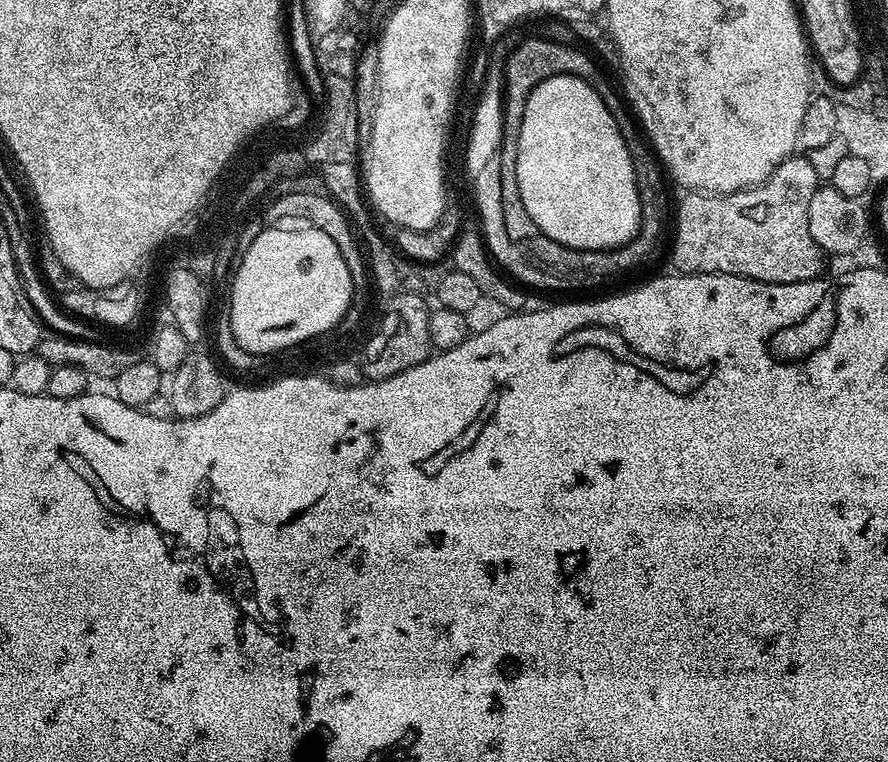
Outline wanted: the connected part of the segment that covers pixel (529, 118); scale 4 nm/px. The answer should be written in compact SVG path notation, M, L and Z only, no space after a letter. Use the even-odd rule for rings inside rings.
M555 76L546 78L534 86L530 98L524 107L522 114L521 132L518 134L518 190L522 194L522 206L526 206L526 214L534 218L537 233L541 237L552 240L561 248L577 248L578 251L594 250L606 251L610 248L620 248L623 244L629 243L639 230L640 204L638 186L635 184L635 170L627 150L626 142L614 114L610 114L605 97L592 89L589 81L577 76Z

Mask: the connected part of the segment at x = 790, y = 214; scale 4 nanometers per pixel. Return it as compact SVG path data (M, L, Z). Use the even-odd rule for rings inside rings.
M793 154L783 160L768 180L741 192L688 194L676 212L676 237L672 240L672 264L677 273L734 274L771 284L793 284L815 280L824 268L826 254L810 238L808 207L810 197L821 187L822 178L810 166L807 155Z

